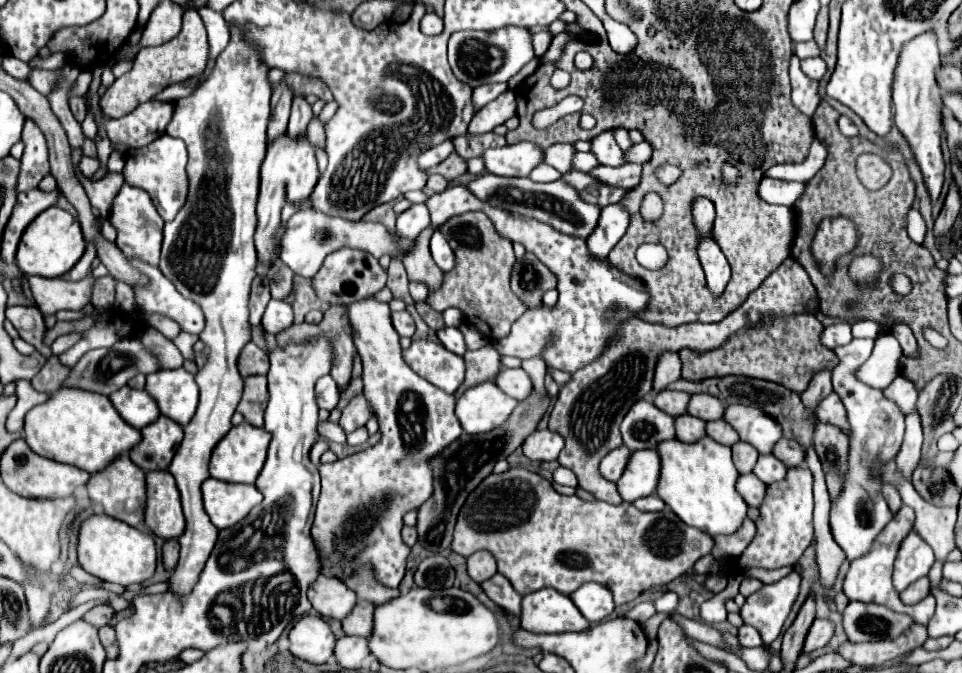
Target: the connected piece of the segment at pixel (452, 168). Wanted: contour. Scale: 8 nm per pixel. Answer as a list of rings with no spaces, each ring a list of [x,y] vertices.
[[[450,154],[442,164],[426,170],[428,174],[442,174],[446,180],[456,180],[458,176],[466,174],[468,170],[468,160],[464,160],[462,156],[456,156],[456,154]]]

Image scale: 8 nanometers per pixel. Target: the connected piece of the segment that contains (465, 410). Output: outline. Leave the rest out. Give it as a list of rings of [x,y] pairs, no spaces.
[[[478,384],[476,388],[468,388],[456,402],[456,418],[464,432],[482,434],[504,424],[516,404],[496,384]]]

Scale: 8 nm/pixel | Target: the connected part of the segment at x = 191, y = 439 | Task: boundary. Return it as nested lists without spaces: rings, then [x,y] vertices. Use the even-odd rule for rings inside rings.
[[[230,28],[230,44],[218,56],[216,66],[208,80],[190,96],[176,102],[176,112],[172,122],[166,128],[166,134],[184,140],[188,148],[188,198],[180,208],[172,222],[164,224],[164,242],[160,256],[160,272],[176,286],[176,290],[194,302],[198,302],[206,316],[206,326],[200,332],[200,340],[208,344],[210,358],[208,364],[196,374],[196,384],[200,388],[200,404],[194,418],[184,426],[184,440],[176,450],[176,456],[170,464],[170,474],[176,480],[182,498],[182,510],[186,516],[186,530],[178,538],[180,542],[180,560],[176,570],[170,574],[168,584],[174,596],[186,596],[192,592],[204,564],[216,544],[218,528],[210,522],[208,514],[202,508],[200,486],[208,474],[208,460],[214,446],[222,436],[232,428],[230,418],[236,412],[236,406],[242,396],[242,376],[236,368],[236,358],[246,342],[250,342],[250,324],[248,324],[248,296],[250,284],[254,280],[256,266],[256,248],[254,248],[254,230],[256,230],[256,202],[258,202],[258,186],[260,186],[260,164],[266,154],[266,128],[270,118],[270,94],[272,86],[268,82],[268,64],[260,64],[260,56],[256,56],[256,48]]]

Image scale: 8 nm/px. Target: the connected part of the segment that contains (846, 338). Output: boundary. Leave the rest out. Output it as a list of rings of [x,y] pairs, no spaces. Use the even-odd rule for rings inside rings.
[[[840,322],[840,324],[832,324],[828,328],[822,330],[820,334],[820,342],[826,346],[826,348],[836,348],[836,346],[844,346],[852,340],[852,334],[850,334],[850,324],[848,322]]]

